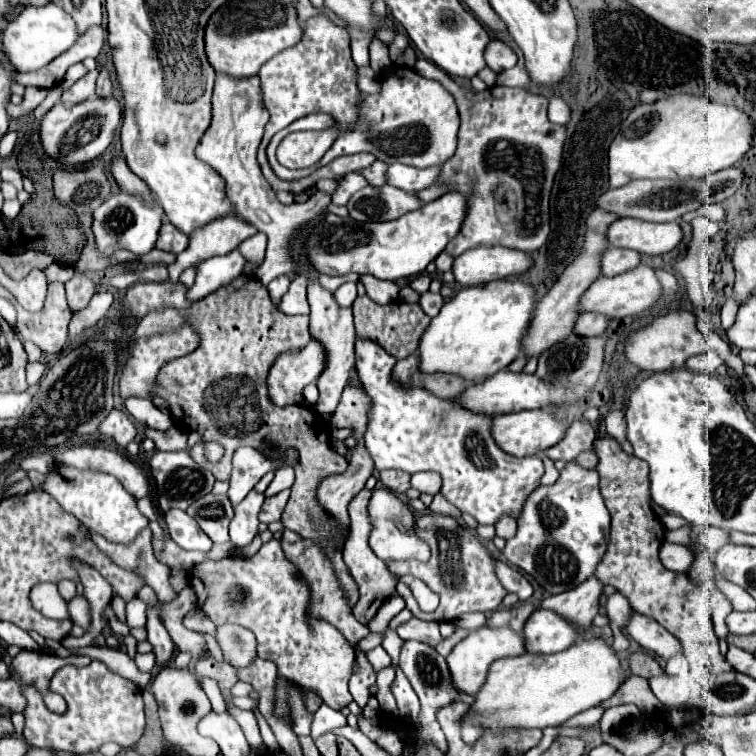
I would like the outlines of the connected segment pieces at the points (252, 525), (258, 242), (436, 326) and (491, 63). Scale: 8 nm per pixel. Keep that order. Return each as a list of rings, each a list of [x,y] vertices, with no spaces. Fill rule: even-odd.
[[[250,491],[242,503],[234,507],[234,517],[230,521],[230,541],[236,549],[244,549],[250,545],[254,535],[258,533],[258,513],[264,503],[264,495]]]
[[[256,233],[254,237],[242,241],[238,245],[238,251],[242,253],[244,259],[260,265],[264,261],[264,253],[266,253],[266,237],[264,237],[264,233]]]
[[[518,277],[460,289],[444,303],[420,339],[420,371],[450,373],[468,381],[482,381],[506,369],[520,355],[520,339],[528,329],[534,307],[532,285]]]
[[[490,39],[490,43],[484,49],[484,59],[486,59],[486,65],[494,73],[512,69],[518,63],[518,55],[514,53],[514,49],[508,47],[506,43],[502,43],[500,39]]]

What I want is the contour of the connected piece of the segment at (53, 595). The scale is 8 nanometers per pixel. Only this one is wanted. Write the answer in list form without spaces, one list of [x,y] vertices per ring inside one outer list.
[[[40,583],[38,587],[34,587],[30,591],[30,601],[32,601],[34,609],[40,611],[46,617],[52,617],[52,619],[70,619],[72,621],[72,617],[68,613],[68,605],[60,597],[58,587],[54,583]]]

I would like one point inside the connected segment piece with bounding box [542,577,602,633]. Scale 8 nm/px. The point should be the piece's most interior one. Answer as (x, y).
(579, 605)

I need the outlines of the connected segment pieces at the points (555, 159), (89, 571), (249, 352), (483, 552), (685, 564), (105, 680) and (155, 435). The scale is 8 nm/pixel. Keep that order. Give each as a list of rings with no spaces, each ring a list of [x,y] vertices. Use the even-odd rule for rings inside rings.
[[[418,57],[416,71],[438,81],[454,95],[462,125],[458,133],[458,149],[440,171],[436,185],[446,185],[448,191],[468,197],[468,213],[460,233],[446,245],[446,253],[460,257],[474,247],[502,245],[520,251],[540,249],[550,233],[550,189],[560,167],[560,157],[566,141],[566,125],[552,125],[546,109],[548,99],[534,95],[522,87],[488,87],[482,93],[460,87],[448,73]]]
[[[78,563],[76,569],[78,569],[80,581],[84,585],[82,597],[88,601],[88,607],[90,607],[90,631],[80,638],[65,637],[61,641],[61,645],[66,649],[90,646],[98,635],[102,635],[106,631],[104,629],[104,611],[110,607],[110,603],[116,595],[112,585],[92,567]]]
[[[244,275],[244,277],[238,277],[234,283],[230,283],[228,287],[222,287],[222,289],[210,293],[208,297],[192,303],[184,311],[182,309],[166,309],[162,313],[160,311],[146,313],[142,317],[142,321],[138,323],[136,331],[130,336],[130,340],[134,342],[136,339],[140,339],[140,337],[152,337],[156,333],[174,331],[182,323],[188,323],[196,331],[196,335],[200,337],[200,345],[192,353],[171,360],[167,365],[162,366],[156,377],[156,389],[152,389],[154,391],[152,397],[162,397],[162,399],[168,401],[170,417],[172,417],[172,421],[176,419],[174,425],[178,425],[178,427],[182,427],[186,431],[198,431],[202,435],[202,441],[196,443],[190,449],[190,455],[192,455],[192,459],[200,467],[212,471],[212,475],[218,481],[228,481],[230,479],[232,453],[238,447],[244,447],[244,445],[256,447],[262,453],[266,453],[268,457],[280,457],[288,447],[296,447],[298,449],[300,457],[298,457],[298,465],[294,467],[296,481],[292,485],[292,493],[290,493],[288,505],[286,505],[286,509],[282,513],[282,523],[284,523],[286,529],[298,533],[302,539],[318,541],[322,545],[322,549],[324,549],[328,559],[336,557],[336,561],[332,561],[332,569],[334,569],[336,579],[340,581],[340,587],[344,589],[344,595],[350,599],[350,609],[352,609],[354,603],[358,601],[358,587],[354,585],[354,579],[348,577],[350,573],[348,573],[348,569],[346,569],[346,565],[342,561],[342,547],[336,545],[336,537],[340,537],[342,529],[338,528],[335,520],[316,501],[316,489],[320,487],[320,481],[324,477],[344,473],[346,467],[348,467],[348,461],[342,455],[332,451],[332,447],[330,447],[330,427],[326,425],[326,421],[314,409],[308,409],[304,405],[278,407],[278,405],[272,403],[272,399],[268,395],[268,385],[266,385],[269,369],[274,365],[278,353],[298,351],[298,349],[302,349],[310,341],[309,321],[306,321],[306,315],[286,315],[286,313],[282,313],[280,309],[274,307],[268,289],[260,281],[256,281],[254,277]],[[206,441],[218,441],[218,443],[224,445],[226,451],[224,451],[224,457],[222,457],[222,461],[218,465],[210,465],[204,459],[202,447],[204,447]]]
[[[436,513],[416,517],[416,529],[418,529],[418,535],[430,545],[432,559],[428,563],[418,563],[418,561],[388,563],[388,567],[394,575],[410,573],[410,575],[418,577],[420,581],[424,581],[434,593],[440,595],[440,607],[434,613],[424,613],[424,611],[420,611],[410,587],[400,581],[398,595],[406,601],[406,607],[412,611],[414,617],[424,619],[424,621],[442,623],[442,621],[454,621],[462,613],[496,611],[500,607],[500,603],[508,595],[508,591],[500,585],[500,581],[494,573],[492,555],[482,545],[482,541],[476,537],[476,533],[472,533],[468,527],[460,525],[454,517],[436,515]],[[460,575],[462,575],[462,583],[460,583]]]
[[[664,543],[662,549],[660,549],[660,561],[666,569],[670,571],[678,571],[678,573],[688,573],[692,561],[694,561],[694,555],[688,547],[684,545],[674,545],[674,543]]]
[[[92,661],[88,667],[62,667],[52,677],[50,691],[62,695],[68,705],[62,715],[50,713],[34,687],[24,689],[28,699],[28,707],[24,709],[24,739],[34,747],[62,749],[70,755],[80,755],[96,751],[108,741],[114,741],[124,749],[132,747],[144,733],[144,701],[140,687],[112,673],[100,661]]]
[[[144,427],[144,435],[156,443],[158,451],[182,451],[186,447],[186,433],[178,427],[170,427],[168,431],[158,431],[152,427]]]

